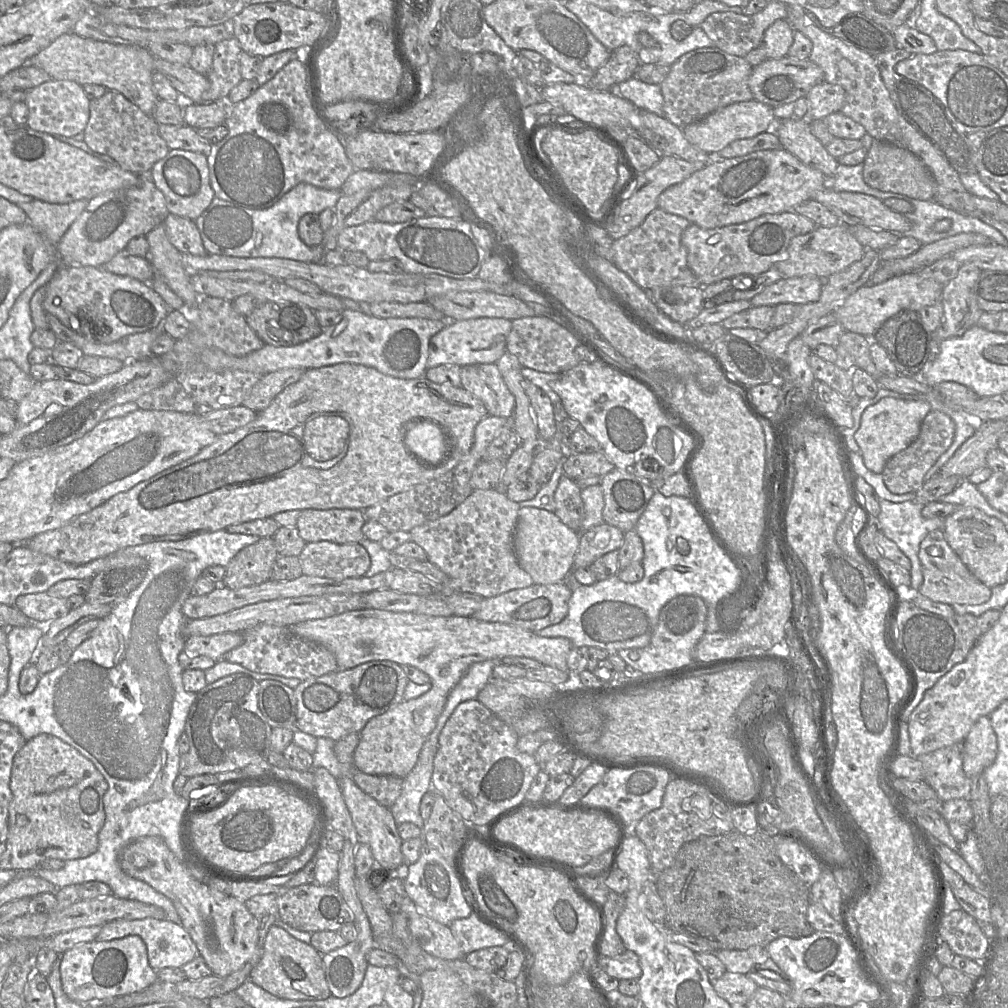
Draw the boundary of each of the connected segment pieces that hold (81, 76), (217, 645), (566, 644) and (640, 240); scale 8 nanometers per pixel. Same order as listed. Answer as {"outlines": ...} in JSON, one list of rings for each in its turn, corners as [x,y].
{"outlines":[[[[68,32],[27,63],[44,70],[55,80],[70,80],[80,85],[99,84],[108,90],[118,91],[147,115],[152,115],[159,101],[152,82],[154,56],[145,47],[100,41]]],[[[228,632],[211,636],[191,636],[185,640],[184,651],[190,655],[207,656],[218,662],[226,653],[243,643],[241,632]]],[[[358,609],[289,627],[301,638],[318,643],[333,653],[339,669],[350,669],[374,660],[409,665],[426,673],[431,688],[423,695],[404,700],[383,714],[371,718],[359,733],[354,765],[371,775],[406,777],[418,761],[427,737],[436,727],[451,690],[469,667],[486,660],[500,662],[504,657],[532,658],[544,666],[570,672],[567,657],[573,645],[564,637],[542,637],[518,626],[485,622],[472,616],[429,616],[416,612]]],[[[656,208],[640,226],[613,241],[613,264],[646,291],[662,285],[699,285],[687,265],[687,251],[681,242],[681,235],[690,224],[681,216]]]]}

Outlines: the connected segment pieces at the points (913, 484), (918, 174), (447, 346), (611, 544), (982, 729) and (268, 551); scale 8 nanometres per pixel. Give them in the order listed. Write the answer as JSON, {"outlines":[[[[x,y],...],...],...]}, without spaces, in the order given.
{"outlines":[[[[931,410],[922,421],[917,438],[887,461],[882,472],[887,489],[896,495],[917,492],[924,483],[925,474],[951,446],[954,436],[955,423],[950,416],[939,410]]],[[[874,139],[863,162],[863,178],[872,188],[918,200],[933,200],[937,194],[937,182],[924,162],[909,150],[885,141]]],[[[480,317],[462,321],[447,321],[443,330],[434,335],[429,344],[427,369],[440,365],[496,363],[506,352],[506,341],[512,321],[505,318]]],[[[606,522],[579,533],[579,547],[574,557],[573,570],[589,568],[601,556],[618,550],[624,541],[624,533]]],[[[989,715],[981,716],[972,725],[963,741],[962,769],[968,778],[981,774],[995,760],[997,737]]],[[[273,537],[260,538],[255,544],[239,551],[230,561],[220,585],[239,589],[264,583],[270,580],[278,556]]]]}

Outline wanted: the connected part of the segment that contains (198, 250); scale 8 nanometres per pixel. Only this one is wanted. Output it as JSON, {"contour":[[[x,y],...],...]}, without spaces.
{"contour":[[[169,213],[163,224],[168,240],[181,253],[195,256],[208,254],[195,221]]]}

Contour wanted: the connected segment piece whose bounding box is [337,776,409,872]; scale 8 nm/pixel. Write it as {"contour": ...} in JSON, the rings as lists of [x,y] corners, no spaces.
{"contour":[[[339,777],[338,783],[350,810],[351,817],[359,836],[359,842],[363,842],[371,848],[376,865],[387,872],[400,872],[409,864],[405,864],[401,851],[402,839],[397,830],[397,824],[390,808],[381,805],[373,797],[361,790],[351,777]]]}

